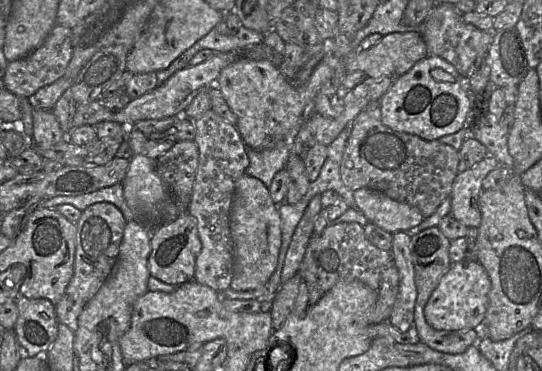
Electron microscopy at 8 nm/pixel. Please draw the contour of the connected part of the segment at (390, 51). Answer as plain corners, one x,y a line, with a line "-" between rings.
418,32
392,33
368,50
356,50
342,61
348,73
363,71
369,78
397,79
426,58
427,47

